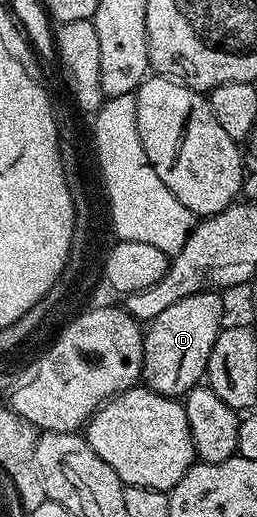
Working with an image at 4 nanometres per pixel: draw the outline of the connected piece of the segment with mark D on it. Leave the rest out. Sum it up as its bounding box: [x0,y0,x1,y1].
[142,291,223,398]

